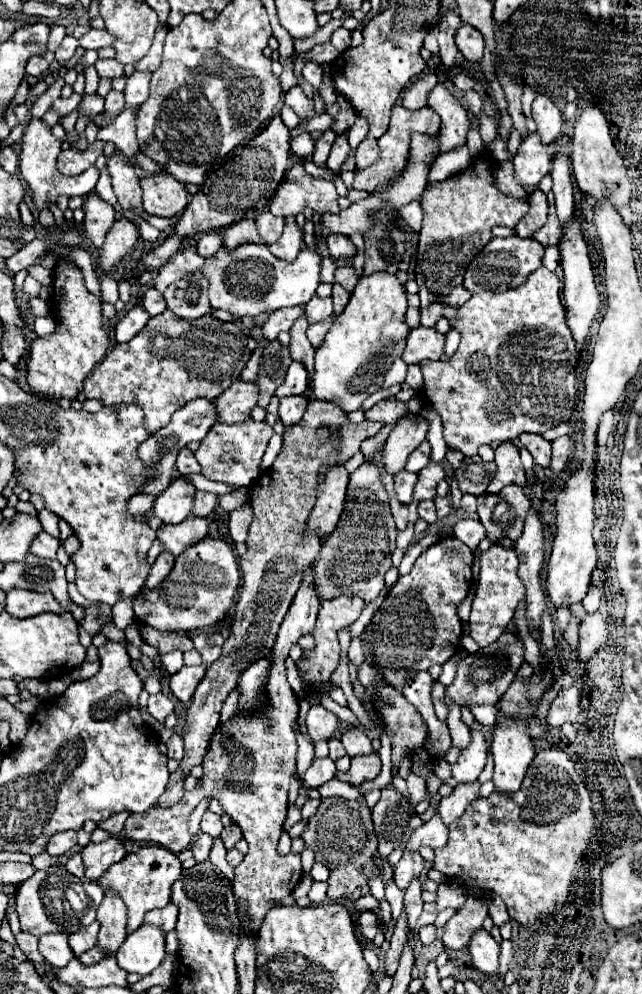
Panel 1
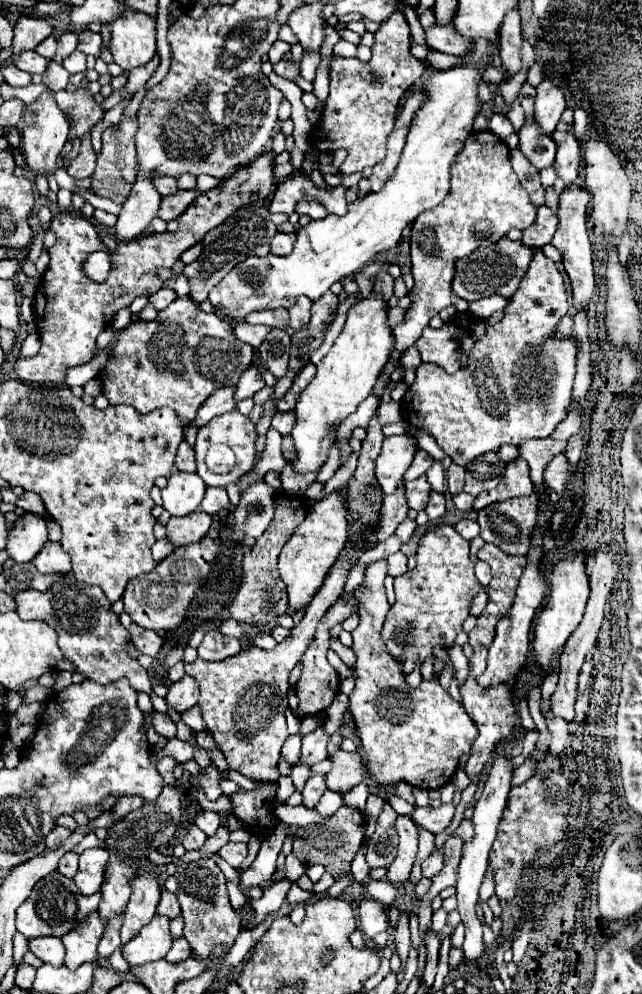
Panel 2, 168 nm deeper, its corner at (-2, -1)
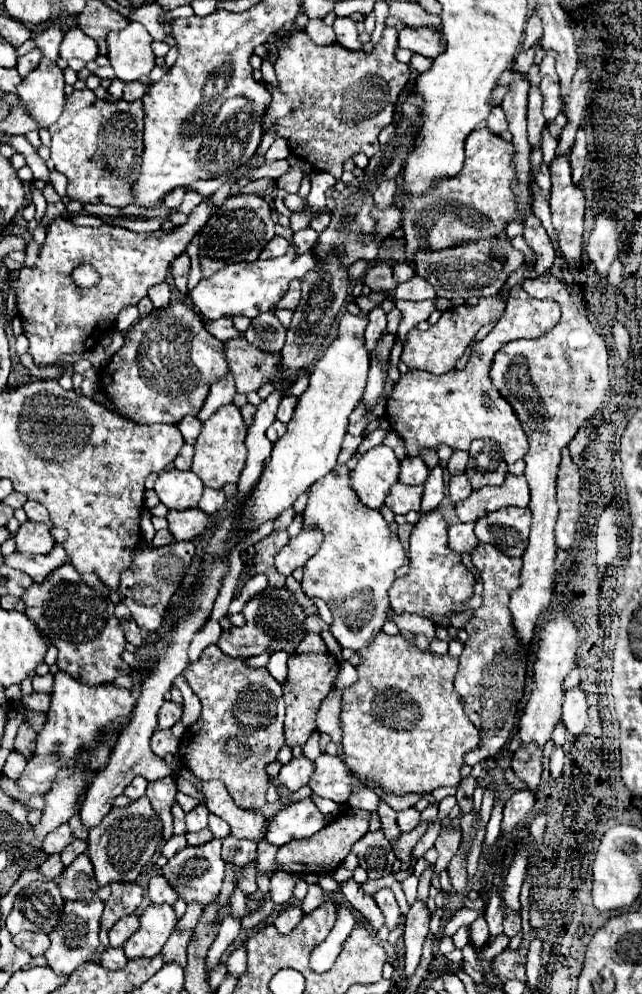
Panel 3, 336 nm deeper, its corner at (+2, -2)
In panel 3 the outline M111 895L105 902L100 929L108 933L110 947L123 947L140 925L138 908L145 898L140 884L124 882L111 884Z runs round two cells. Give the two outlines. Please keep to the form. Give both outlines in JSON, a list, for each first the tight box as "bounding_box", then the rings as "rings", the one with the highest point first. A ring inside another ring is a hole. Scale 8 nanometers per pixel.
[{"bounding_box":[100,882,145,932],"rings":[[[124,882],[111,884],[111,895],[105,902],[104,912],[100,919],[100,929],[110,932],[120,918],[138,912],[138,908],[145,898],[144,889],[140,884]]]},{"bounding_box":[108,912,139,947],"rings":[[[139,912],[120,918],[113,928],[111,928],[110,932],[108,932],[110,947],[123,947],[123,943],[139,929],[139,925]]]}]

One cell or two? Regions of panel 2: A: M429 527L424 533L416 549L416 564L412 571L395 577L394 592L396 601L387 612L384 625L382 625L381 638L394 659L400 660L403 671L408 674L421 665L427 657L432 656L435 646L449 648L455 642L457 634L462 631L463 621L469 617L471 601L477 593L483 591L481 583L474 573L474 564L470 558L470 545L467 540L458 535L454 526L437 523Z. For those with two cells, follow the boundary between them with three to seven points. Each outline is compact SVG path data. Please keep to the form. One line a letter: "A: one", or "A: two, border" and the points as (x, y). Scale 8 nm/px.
A: one

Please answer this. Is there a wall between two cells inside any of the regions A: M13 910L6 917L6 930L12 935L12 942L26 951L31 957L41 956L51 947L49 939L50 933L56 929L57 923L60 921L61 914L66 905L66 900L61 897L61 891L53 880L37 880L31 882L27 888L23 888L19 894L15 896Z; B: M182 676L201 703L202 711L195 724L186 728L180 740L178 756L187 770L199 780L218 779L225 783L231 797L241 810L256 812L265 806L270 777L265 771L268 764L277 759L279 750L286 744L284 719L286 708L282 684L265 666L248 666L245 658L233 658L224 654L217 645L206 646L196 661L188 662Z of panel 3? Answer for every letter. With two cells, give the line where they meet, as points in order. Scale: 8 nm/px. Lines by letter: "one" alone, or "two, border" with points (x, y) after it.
A: two, border (47, 934), (39, 931), (23, 930), (12, 935)
B: one

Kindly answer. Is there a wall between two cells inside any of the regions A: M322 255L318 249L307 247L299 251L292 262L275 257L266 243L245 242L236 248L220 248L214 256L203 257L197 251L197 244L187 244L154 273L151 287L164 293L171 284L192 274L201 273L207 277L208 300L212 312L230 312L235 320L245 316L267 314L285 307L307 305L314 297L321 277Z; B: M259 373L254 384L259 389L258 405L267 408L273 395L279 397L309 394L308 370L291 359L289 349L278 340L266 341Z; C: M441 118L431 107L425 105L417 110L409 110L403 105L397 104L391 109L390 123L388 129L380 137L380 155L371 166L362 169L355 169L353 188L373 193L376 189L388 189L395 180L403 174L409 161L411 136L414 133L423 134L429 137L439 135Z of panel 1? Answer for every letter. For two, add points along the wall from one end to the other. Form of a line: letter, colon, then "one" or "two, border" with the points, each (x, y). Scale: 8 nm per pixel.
A: one
B: two, border (294, 361), (286, 369), (284, 380), (275, 389), (275, 394)
C: one

